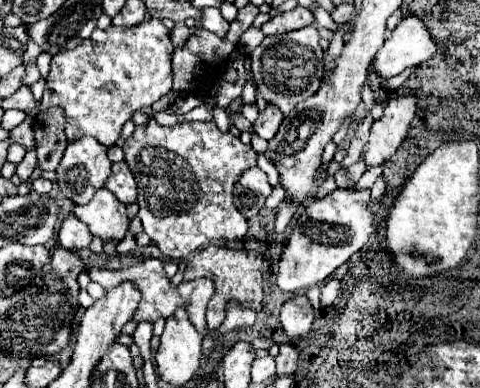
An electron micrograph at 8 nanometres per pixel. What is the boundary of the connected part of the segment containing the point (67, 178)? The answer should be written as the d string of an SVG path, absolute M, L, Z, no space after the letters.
M83 137L79 141L71 141L67 145L65 155L63 155L59 167L55 169L55 173L57 173L59 191L75 205L85 205L85 203L89 203L89 199L93 199L95 191L105 187L107 177L111 175L111 161L107 159L107 147L97 143L93 137Z

